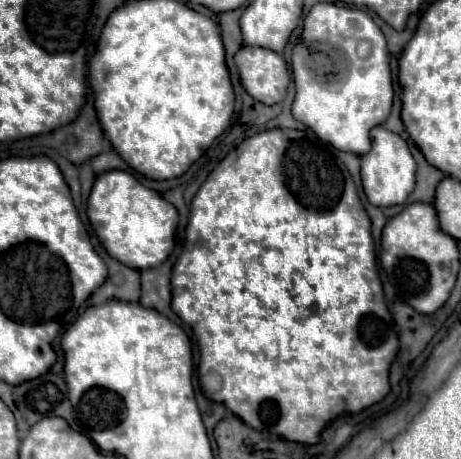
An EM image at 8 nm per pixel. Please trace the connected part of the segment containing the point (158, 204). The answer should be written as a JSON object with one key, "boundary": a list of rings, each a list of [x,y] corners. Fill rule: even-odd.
{"boundary":[[[107,171],[97,177],[89,201],[89,221],[107,253],[133,269],[159,267],[175,247],[179,213],[157,191],[141,185],[127,171]]]}

